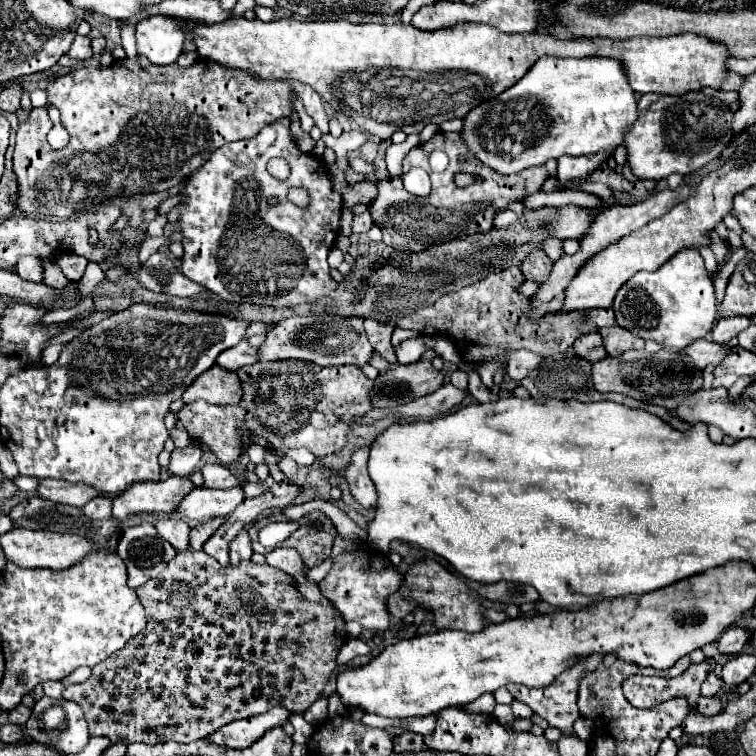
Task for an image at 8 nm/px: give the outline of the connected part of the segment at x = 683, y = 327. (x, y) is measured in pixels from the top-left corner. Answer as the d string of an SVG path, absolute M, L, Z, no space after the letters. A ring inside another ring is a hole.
M682 250L656 272L642 272L630 278L616 294L612 308L618 326L670 350L684 350L694 340L706 338L718 320L714 284L698 250Z

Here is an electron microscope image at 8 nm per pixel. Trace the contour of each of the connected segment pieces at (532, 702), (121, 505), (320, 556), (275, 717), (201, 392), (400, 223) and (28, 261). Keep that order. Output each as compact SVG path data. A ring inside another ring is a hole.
M580 656L578 660L580 660L580 662L578 662L574 668L562 672L562 674L556 678L556 682L552 682L552 684L546 686L546 688L528 688L528 686L514 683L510 683L506 686L508 692L510 692L516 700L520 700L520 702L524 702L526 706L530 706L534 714L538 714L538 716L542 716L544 720L548 720L548 724L554 726L554 728L558 728L564 736L574 734L574 728L572 728L572 726L574 726L574 722L576 722L578 716L580 716L578 706L576 706L576 692L578 692L580 680L586 676L586 668L584 668L586 658Z
M188 478L158 480L158 482L142 482L138 486L130 486L126 494L114 498L114 518L124 520L132 514L168 514L178 506L178 498L186 494L186 490L194 490L194 484Z
M326 518L326 526L322 528L322 532L316 532L310 526L302 524L290 538L286 538L282 542L282 546L296 548L304 556L304 562L312 568L330 556L332 542L336 536L338 536L338 532L336 532L332 520Z
M274 706L274 710L268 710L266 714L258 714L258 716L246 718L246 720L234 720L234 722L214 730L212 734L206 736L206 742L242 750L242 748L252 746L266 730L282 724L288 716L290 716L290 712L286 708Z
M214 364L206 374L200 374L182 394L184 404L194 400L206 400L210 404L238 404L242 398L242 384L230 370L222 370Z
M436 132L428 142L412 148L404 162L402 162L402 172L410 168L424 168L430 174L432 180L432 190L428 196L418 198L412 196L404 186L402 186L402 176L394 176L390 180L378 180L378 196L368 204L368 210L372 214L374 224L382 230L384 242L388 246L394 246L396 250L402 252L420 252L426 250L434 244L444 244L462 236L472 236L472 234L486 234L494 228L494 216L502 210L506 210L512 202L524 202L530 194L536 194L542 190L542 184L548 178L546 166L534 166L526 168L518 174L504 176L496 170L490 170L476 158L468 158L468 164L462 166L458 164L458 150L468 150L466 142L462 140L462 134L458 132ZM432 150L442 150L448 154L450 164L442 174L436 174L430 170L428 158ZM456 174L470 174L480 178L480 184L470 184L466 188L456 186L454 178Z
M32 256L20 258L20 260L18 260L18 266L16 266L16 274L18 274L20 278L24 278L24 280L42 282L42 278L44 278L44 266L42 266L42 260L32 258Z

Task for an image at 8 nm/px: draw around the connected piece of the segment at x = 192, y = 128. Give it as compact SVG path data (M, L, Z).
M136 56L136 58L124 58L124 60L116 60L112 66L108 68L96 68L96 66L82 66L76 70L70 70L68 74L56 78L48 88L48 102L54 104L60 110L60 120L62 126L66 128L66 132L70 134L70 142L62 148L62 150L54 150L46 136L52 130L52 120L48 116L48 108L32 108L30 116L26 122L20 124L18 134L16 134L16 146L14 146L14 172L18 176L18 208L26 214L32 214L36 218L70 218L76 210L84 210L92 204L102 204L114 198L122 198L122 196L136 196L136 194L148 194L148 192L162 192L168 190L172 186L178 186L182 180L186 180L192 172L196 172L198 168L202 168L202 164L210 158L210 154L234 140L244 140L244 138L254 138L264 126L268 126L270 122L276 122L280 118L288 118L294 112L292 100L296 98L296 92L286 84L286 82L278 82L278 86L270 86L270 82L254 82L254 78L246 78L246 74L238 74L238 70L222 70L222 66L214 66L214 62L206 62L200 60L196 66L192 68L180 68L176 64L170 66L154 66L150 62L146 62L146 58Z

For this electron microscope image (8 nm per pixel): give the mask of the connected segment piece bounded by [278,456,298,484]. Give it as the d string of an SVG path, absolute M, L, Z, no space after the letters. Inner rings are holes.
M284 456L280 462L278 462L278 466L280 466L280 470L296 484L296 472L298 472L298 464L292 460L292 458L288 458L288 456Z

